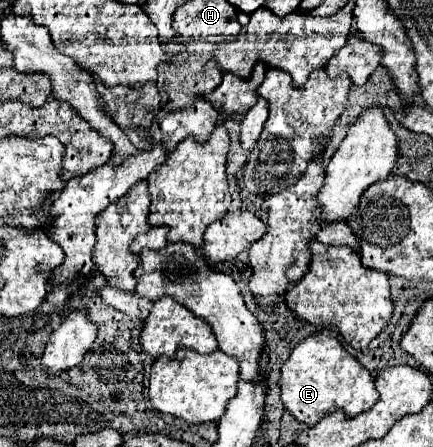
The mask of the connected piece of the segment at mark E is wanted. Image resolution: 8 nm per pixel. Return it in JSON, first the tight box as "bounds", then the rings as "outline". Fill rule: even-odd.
{"bounds":[280,330,378,426],"outline":[[[322,330],[292,350],[288,362],[282,366],[280,388],[286,410],[308,426],[314,426],[320,418],[336,410],[342,410],[346,418],[354,418],[378,400],[370,372],[344,350],[332,330]]]}

